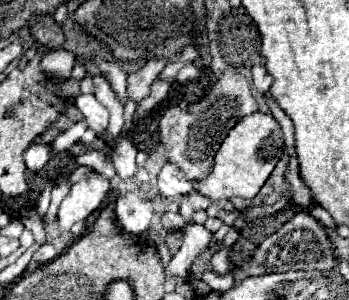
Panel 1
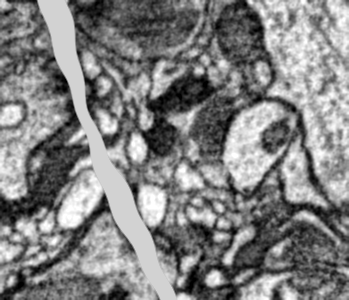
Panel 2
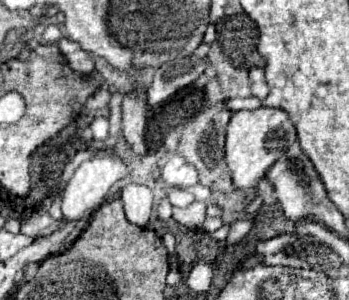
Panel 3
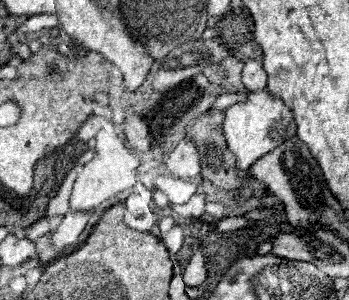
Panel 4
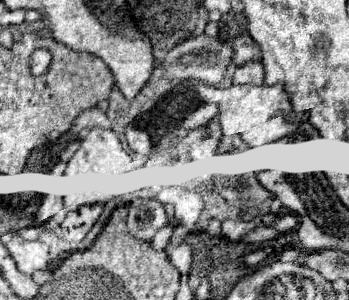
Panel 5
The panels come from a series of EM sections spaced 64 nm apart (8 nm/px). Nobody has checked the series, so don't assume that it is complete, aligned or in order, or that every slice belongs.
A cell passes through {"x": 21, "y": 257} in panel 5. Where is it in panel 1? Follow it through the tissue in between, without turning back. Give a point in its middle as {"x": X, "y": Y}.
{"x": 6, "y": 246}

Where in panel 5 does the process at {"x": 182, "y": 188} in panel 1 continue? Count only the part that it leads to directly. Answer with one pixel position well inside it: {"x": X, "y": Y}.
{"x": 203, "y": 150}

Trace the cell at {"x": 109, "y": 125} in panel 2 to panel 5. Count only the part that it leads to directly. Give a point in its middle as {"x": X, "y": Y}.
{"x": 100, "y": 158}

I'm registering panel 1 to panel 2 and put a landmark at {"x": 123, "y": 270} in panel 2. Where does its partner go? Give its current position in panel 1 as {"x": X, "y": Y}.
{"x": 127, "y": 263}

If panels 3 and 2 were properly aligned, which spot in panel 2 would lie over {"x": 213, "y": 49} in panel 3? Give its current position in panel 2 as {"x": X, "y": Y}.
{"x": 214, "y": 43}

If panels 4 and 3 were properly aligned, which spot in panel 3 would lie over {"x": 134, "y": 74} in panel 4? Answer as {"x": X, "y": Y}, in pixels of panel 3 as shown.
{"x": 137, "y": 80}

